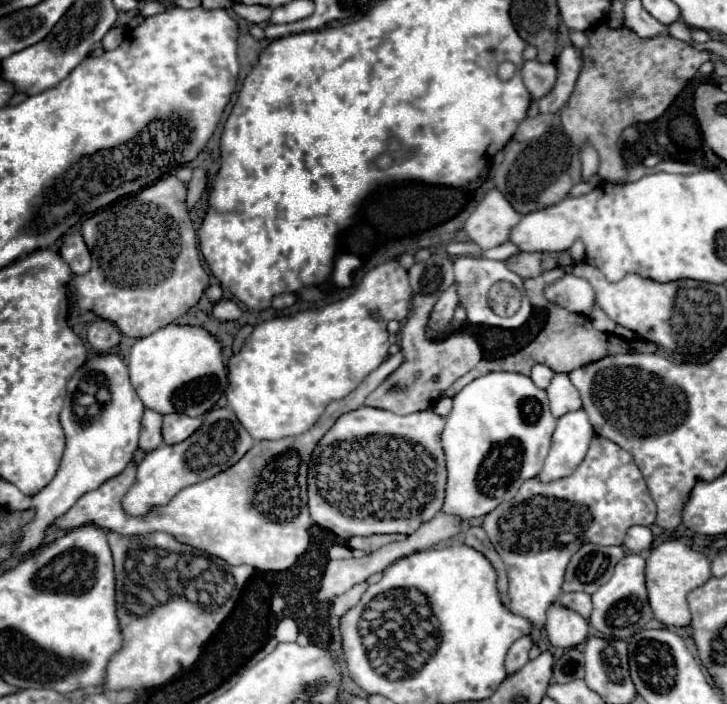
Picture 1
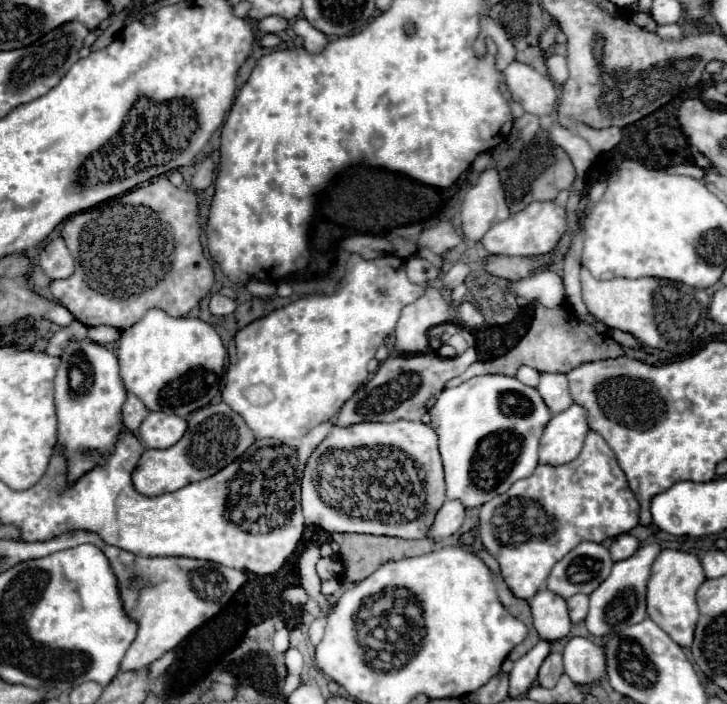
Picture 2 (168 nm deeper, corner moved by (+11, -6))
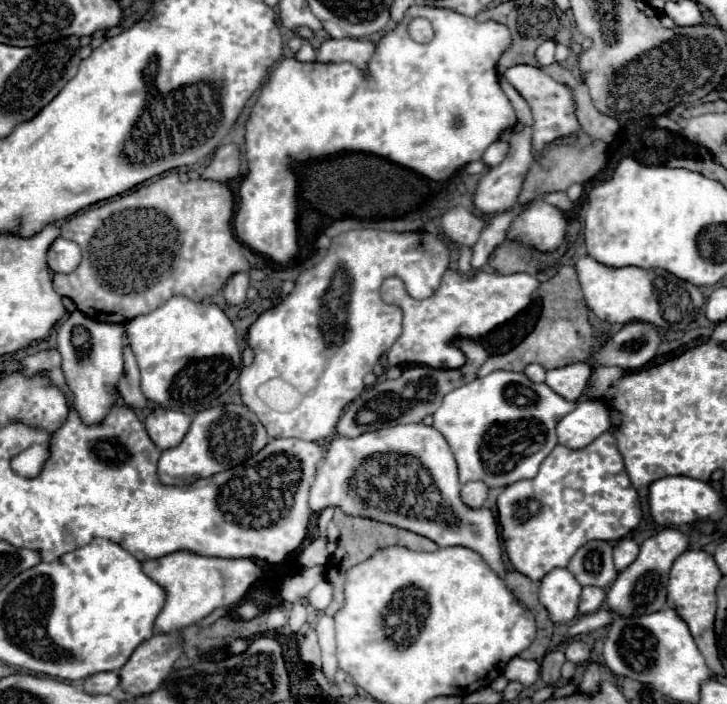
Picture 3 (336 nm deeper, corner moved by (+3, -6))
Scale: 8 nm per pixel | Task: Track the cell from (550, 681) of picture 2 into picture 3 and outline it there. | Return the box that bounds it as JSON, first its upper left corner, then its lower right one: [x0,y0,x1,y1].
[541,649,565,685]

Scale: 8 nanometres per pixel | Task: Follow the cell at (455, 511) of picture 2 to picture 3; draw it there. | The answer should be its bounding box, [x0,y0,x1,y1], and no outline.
[461,483,487,509]

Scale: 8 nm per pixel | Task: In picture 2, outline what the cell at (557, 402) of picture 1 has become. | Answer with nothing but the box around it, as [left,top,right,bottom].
[537,373,569,413]

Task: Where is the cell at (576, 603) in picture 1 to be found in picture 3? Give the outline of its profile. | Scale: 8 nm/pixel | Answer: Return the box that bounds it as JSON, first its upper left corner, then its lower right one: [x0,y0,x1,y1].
[579,587,605,615]

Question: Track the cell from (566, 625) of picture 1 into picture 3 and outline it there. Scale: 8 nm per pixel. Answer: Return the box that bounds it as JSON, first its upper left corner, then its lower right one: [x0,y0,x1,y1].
[539,569,581,625]

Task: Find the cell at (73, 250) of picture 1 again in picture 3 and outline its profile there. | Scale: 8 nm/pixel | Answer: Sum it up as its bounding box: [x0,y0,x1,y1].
[47,237,81,273]

